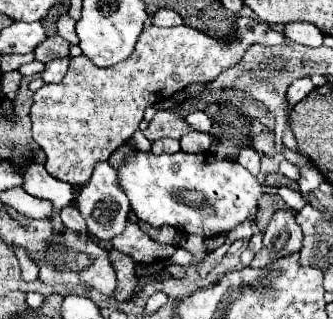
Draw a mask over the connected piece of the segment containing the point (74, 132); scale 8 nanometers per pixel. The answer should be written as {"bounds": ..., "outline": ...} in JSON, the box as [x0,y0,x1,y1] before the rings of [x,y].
{"bounds":[31,18,285,186],"outline":[[[239,18],[237,38],[229,44],[215,40],[189,26],[175,26],[175,28],[151,26],[149,30],[141,32],[135,52],[121,64],[115,64],[109,68],[97,68],[87,56],[71,58],[69,72],[65,74],[63,82],[45,84],[43,88],[39,88],[35,92],[35,102],[31,106],[33,140],[45,150],[47,172],[69,184],[77,184],[77,186],[87,184],[93,172],[93,166],[101,160],[107,160],[117,146],[121,146],[125,140],[129,140],[135,134],[135,130],[139,130],[139,122],[147,106],[173,96],[177,90],[183,90],[185,86],[193,82],[203,82],[203,84],[213,82],[223,70],[235,66],[251,44],[277,46],[281,42],[285,42],[285,34],[269,28],[265,22],[257,22],[253,18]]]}

